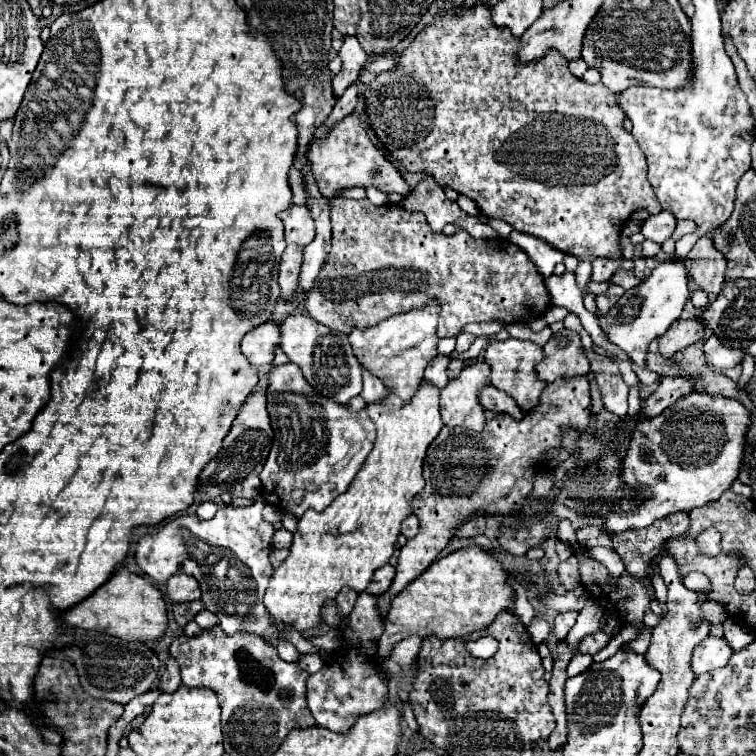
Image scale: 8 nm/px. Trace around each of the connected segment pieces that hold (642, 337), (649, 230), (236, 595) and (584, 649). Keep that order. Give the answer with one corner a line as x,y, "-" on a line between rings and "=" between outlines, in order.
667,259
659,263
653,273
637,287
623,293
623,297
613,305
613,309
601,317
601,327
609,339
619,345
639,367
647,367
645,353
649,343
663,335
669,325
679,319
685,303
689,299
689,269
685,259
=
659,211
657,215
651,215
643,225
641,225
641,233
645,235
645,239
663,245
671,233
675,231
675,223
677,219
673,217
673,213
669,211
=
259,499
247,507
221,507
209,521
197,515
179,515
167,519
155,533
143,535
137,541
135,563
153,581
165,583
173,573
189,573
201,585
201,601
205,609
213,611
219,619
219,627
227,633
253,633
269,641
283,661
297,661
297,649
277,635
269,611
265,611
263,593
267,589
273,567
269,563
269,539
273,537
273,525
267,523
261,513
265,503
=
595,631
595,633
587,635
587,637
581,641
579,651
581,651
581,653
587,653
587,655
595,655
599,649
603,649
603,647
607,645
607,641
609,641
609,635
607,635
607,633

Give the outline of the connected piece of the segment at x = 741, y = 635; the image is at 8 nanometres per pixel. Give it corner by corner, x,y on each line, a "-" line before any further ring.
727,619
727,621
723,623
723,637
725,637
725,641
729,643
729,647
731,647
733,651
737,651
737,649
743,649
749,641
753,641
753,639
755,639
755,633
749,631
747,627
743,629
743,625
735,623
733,619

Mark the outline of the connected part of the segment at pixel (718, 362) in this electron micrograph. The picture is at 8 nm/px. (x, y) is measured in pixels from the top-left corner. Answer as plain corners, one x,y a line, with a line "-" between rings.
711,335
703,347
705,351
705,359
717,367
717,369
729,369
729,367
735,367
741,363
743,359
743,351
741,349
735,349
735,347
727,347
727,345
721,345
721,339
717,335

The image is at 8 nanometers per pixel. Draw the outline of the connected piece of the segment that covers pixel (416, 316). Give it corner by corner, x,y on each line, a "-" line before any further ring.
437,299
427,301
423,309
413,309
403,315
393,315
381,321
375,327
353,329
349,333
349,343
353,345
353,353
361,365
371,369
377,377
383,379
385,387
393,389
403,401
409,401
417,391
417,385
423,379
423,371
429,361
437,355
437,321
439,321
441,305

